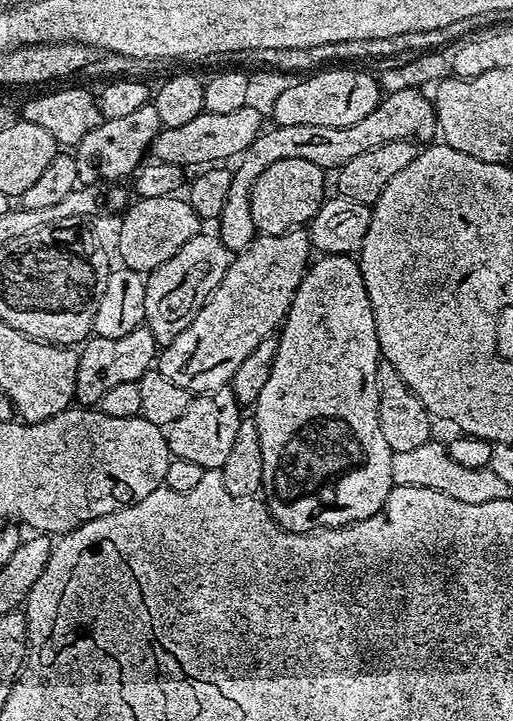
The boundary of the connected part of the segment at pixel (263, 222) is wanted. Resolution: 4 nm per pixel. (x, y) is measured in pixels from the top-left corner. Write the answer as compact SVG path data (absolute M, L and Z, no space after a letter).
M286 158L275 160L262 174L258 174L258 182L254 182L252 187L252 198L248 201L248 212L252 216L252 221L257 233L265 236L281 236L283 232L290 232L307 225L318 214L318 210L323 206L326 199L324 192L324 172L319 163L306 158Z

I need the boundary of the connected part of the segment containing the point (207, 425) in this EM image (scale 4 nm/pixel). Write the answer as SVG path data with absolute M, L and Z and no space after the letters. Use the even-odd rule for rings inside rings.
M225 386L217 392L193 395L186 406L186 414L182 414L182 418L175 420L166 429L169 453L177 460L194 462L205 470L223 468L226 454L230 454L234 434L242 419L240 412L241 405L236 403L231 387Z

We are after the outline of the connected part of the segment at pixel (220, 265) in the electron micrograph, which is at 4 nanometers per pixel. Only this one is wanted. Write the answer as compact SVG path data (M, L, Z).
M201 234L190 238L174 258L162 262L150 273L144 281L146 298L144 299L144 324L154 334L157 345L170 343L202 310L202 306L210 297L212 291L222 282L230 263L228 247L220 241L219 235Z

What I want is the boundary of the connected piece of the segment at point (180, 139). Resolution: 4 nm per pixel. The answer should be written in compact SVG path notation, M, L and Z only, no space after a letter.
M245 106L233 110L230 114L214 114L213 112L200 112L198 118L190 118L177 128L161 127L160 133L152 141L151 155L162 162L174 162L181 166L200 164L199 166L216 166L228 159L239 157L248 149L250 142L260 135L260 112L253 106Z

